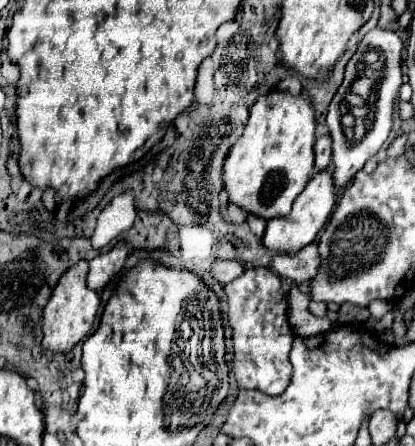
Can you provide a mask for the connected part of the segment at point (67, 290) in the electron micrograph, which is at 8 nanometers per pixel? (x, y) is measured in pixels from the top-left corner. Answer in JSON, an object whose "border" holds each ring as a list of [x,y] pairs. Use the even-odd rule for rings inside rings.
{"border":[[[79,261],[77,265],[73,265],[57,283],[57,287],[53,289],[53,295],[45,307],[43,313],[43,347],[47,351],[55,351],[55,353],[67,353],[71,351],[83,337],[89,335],[93,323],[95,323],[95,315],[99,309],[99,295],[93,293],[85,279],[89,273],[89,263],[87,261]]]}

